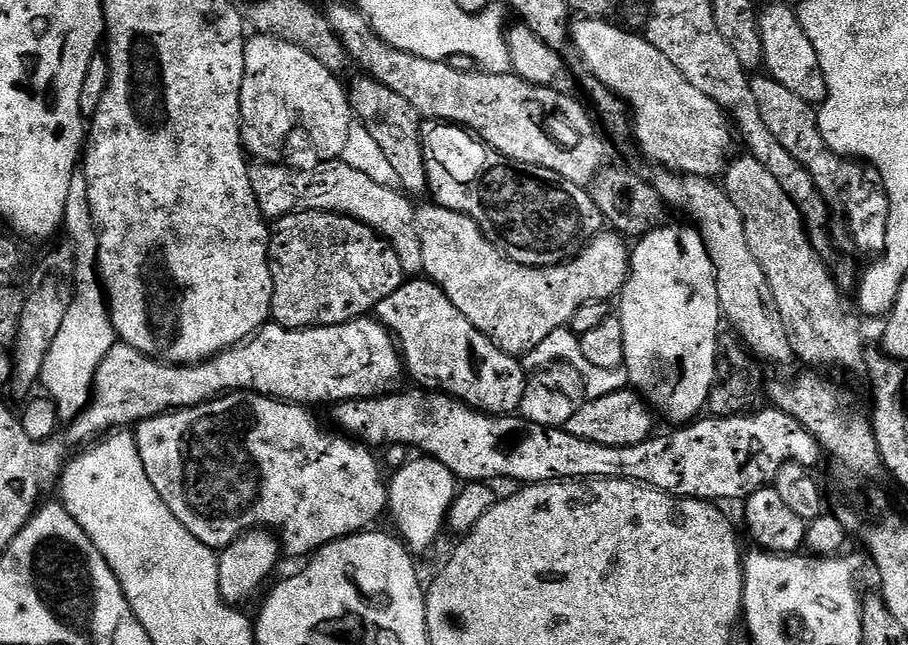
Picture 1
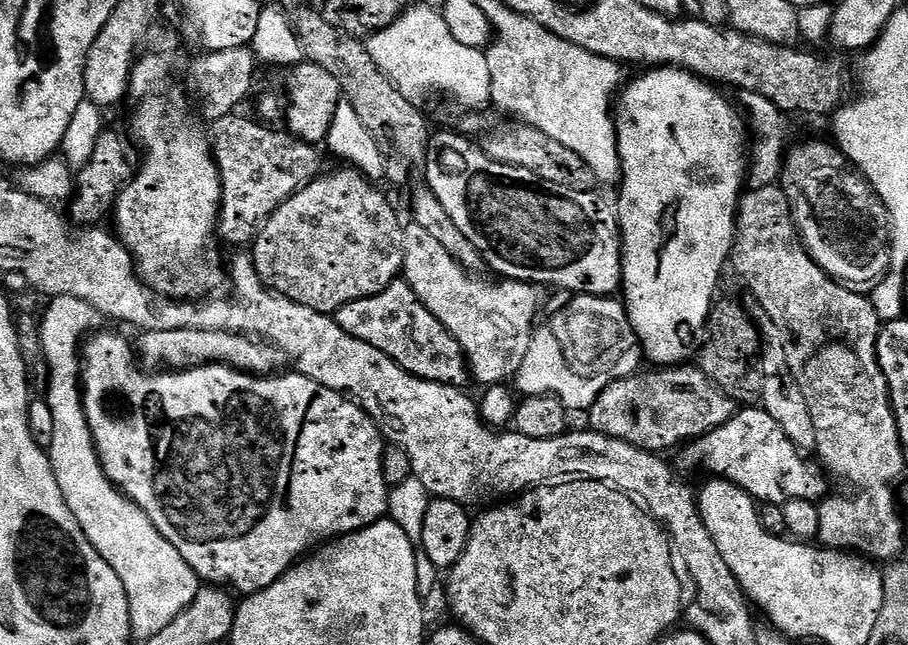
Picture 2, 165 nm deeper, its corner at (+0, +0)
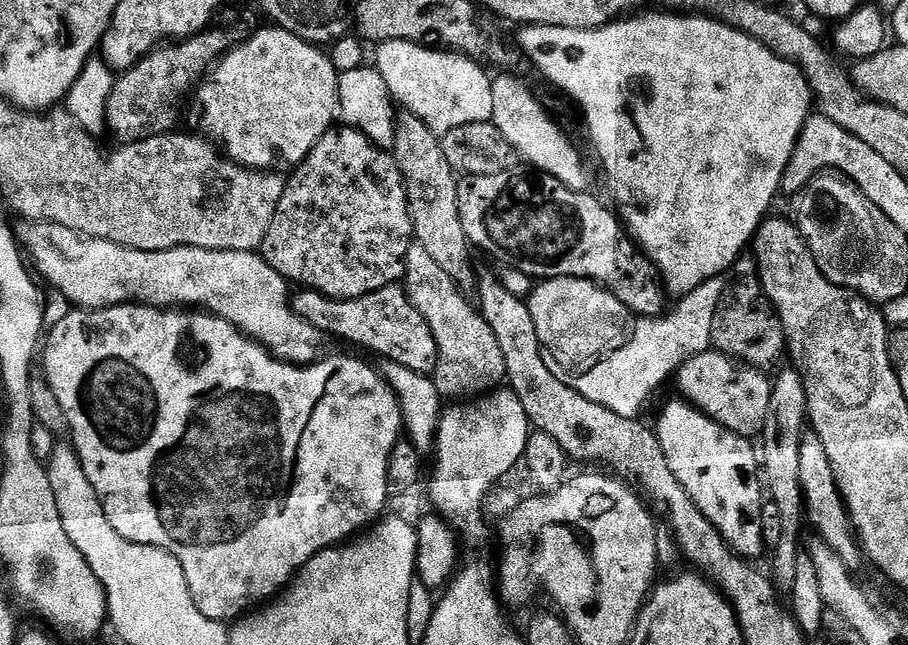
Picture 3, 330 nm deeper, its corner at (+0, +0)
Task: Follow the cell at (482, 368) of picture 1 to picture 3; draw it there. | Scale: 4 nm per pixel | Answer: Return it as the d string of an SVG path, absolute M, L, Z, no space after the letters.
M391 284L382 290L374 290L362 298L353 300L335 300L320 292L305 288L293 291L290 303L294 314L298 314L298 318L310 322L310 326L314 326L319 332L324 333L325 337L337 336L338 339L345 340L348 344L357 344L358 347L365 348L368 352L377 352L380 358L393 360L415 372L435 373L440 353L438 342L434 342L434 334L430 330L426 318L422 318L422 314L418 314L418 310L410 302L407 291L400 284Z

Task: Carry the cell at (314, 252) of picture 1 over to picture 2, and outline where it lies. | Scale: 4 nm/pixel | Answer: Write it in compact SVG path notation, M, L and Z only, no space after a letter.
M344 166L341 172L332 172L329 176L317 175L316 179L306 185L302 191L295 192L286 203L278 206L278 210L274 210L272 217L264 223L264 227L256 235L256 239L250 248L252 265L256 267L256 273L264 279L265 284L272 291L282 294L302 306L310 306L310 310L315 312L335 314L339 308L346 306L350 302L358 302L362 298L370 298L374 294L382 294L382 290L386 290L403 273L405 225L400 224L395 210L392 209L391 202L376 188L379 187L373 181L351 166Z

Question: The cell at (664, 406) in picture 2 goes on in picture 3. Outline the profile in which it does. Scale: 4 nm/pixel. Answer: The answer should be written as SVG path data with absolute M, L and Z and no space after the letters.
M709 350L690 358L682 365L674 377L674 383L680 387L679 395L693 408L707 414L711 420L718 422L728 432L739 436L756 438L764 431L766 410L770 410L770 394L772 393L772 380L761 369L741 366L737 361L724 356L721 352Z

